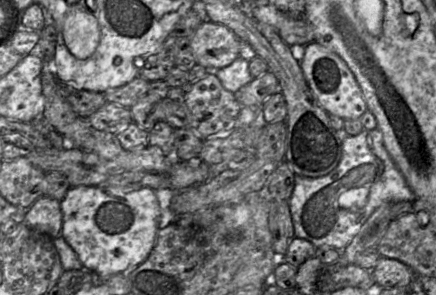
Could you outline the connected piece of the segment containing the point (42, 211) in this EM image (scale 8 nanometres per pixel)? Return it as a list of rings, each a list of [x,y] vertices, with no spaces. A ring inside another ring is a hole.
[[[42,196],[27,210],[24,222],[29,228],[48,235],[52,239],[61,235],[63,215],[60,201]]]

